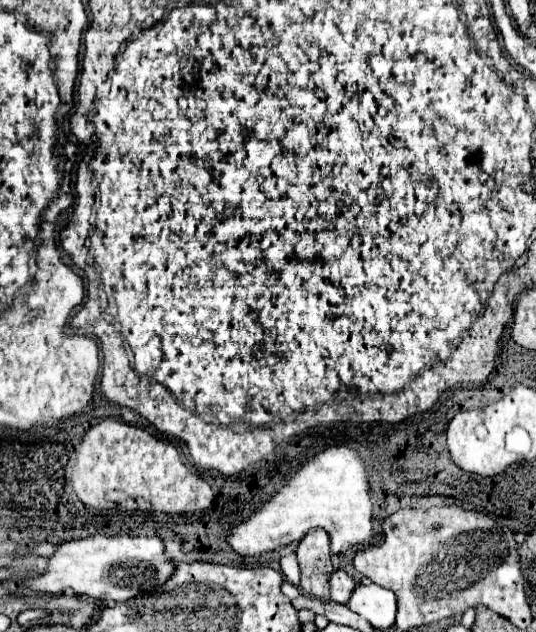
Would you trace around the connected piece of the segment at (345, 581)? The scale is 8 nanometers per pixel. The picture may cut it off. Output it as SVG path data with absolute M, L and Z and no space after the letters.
M341 569L333 571L333 575L331 575L331 599L335 603L345 605L355 587L357 587L357 583L355 583L355 579L349 573L345 573Z

